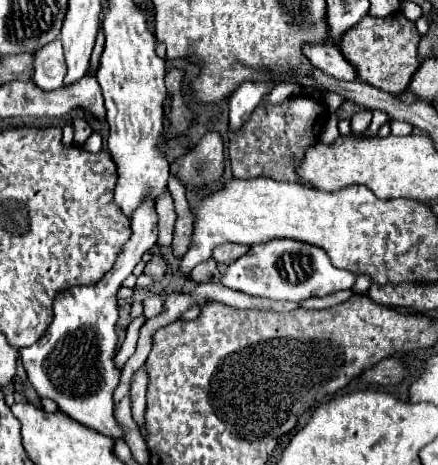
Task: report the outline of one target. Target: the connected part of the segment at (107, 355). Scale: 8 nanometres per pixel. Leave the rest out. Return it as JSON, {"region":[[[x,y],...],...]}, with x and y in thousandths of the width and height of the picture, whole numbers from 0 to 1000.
{"region":[[[331,432],[304,454],[299,510],[281,527],[263,574],[217,613],[148,622],[126,639],[121,695],[103,720],[62,751],[48,751],[48,781],[62,798],[66,824],[80,832],[89,854],[121,858],[144,888],[171,905],[244,935],[281,944],[285,927],[263,901],[258,841],[272,828],[276,794],[263,785],[267,755],[267,626],[285,596],[299,591],[304,574],[322,561],[322,548],[345,540],[358,523],[358,458],[345,432]]]}

